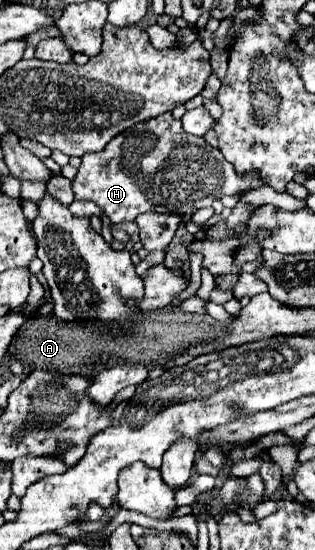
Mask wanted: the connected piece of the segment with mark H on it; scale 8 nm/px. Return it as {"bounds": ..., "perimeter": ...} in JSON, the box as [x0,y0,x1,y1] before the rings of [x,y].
{"bounds":[72,114,262,222],"perimeter":[[[160,114],[124,130],[104,152],[88,152],[72,180],[76,200],[94,202],[110,222],[134,222],[144,212],[176,212],[180,216],[210,206],[220,196],[234,196],[262,186],[256,174],[238,176],[218,148],[182,130],[172,114]]]}

